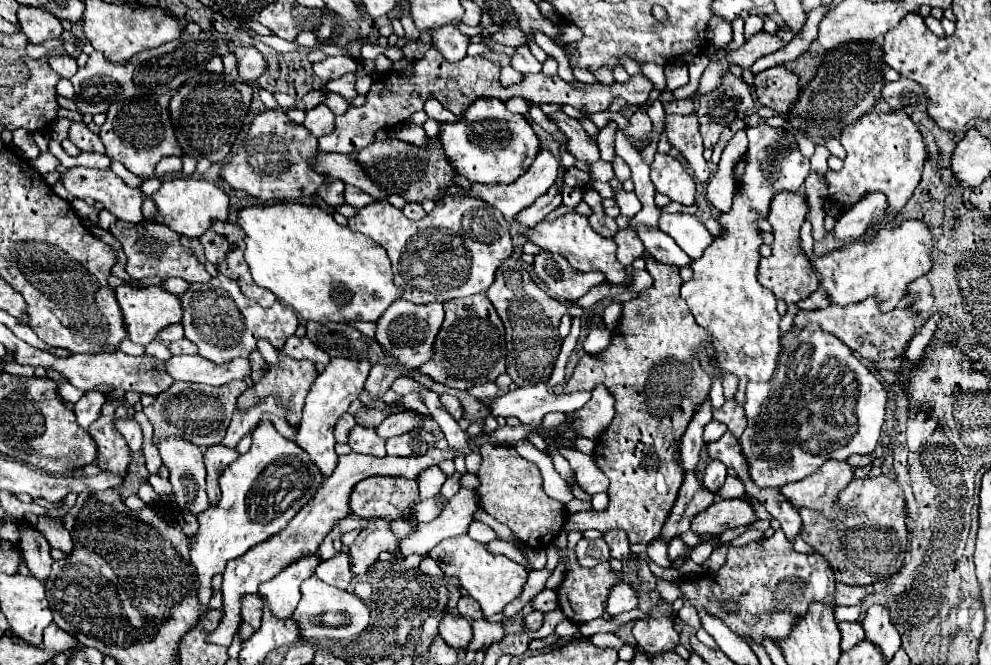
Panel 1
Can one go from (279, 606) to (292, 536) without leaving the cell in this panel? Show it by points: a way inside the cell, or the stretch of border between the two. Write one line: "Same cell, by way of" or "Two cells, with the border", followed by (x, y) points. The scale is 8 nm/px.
Two cells, with the border (259, 593), (259, 585), (262, 582), (271, 580), (282, 570), (285, 570), (286, 566), (290, 566), (290, 564), (297, 562), (300, 558), (318, 553)

